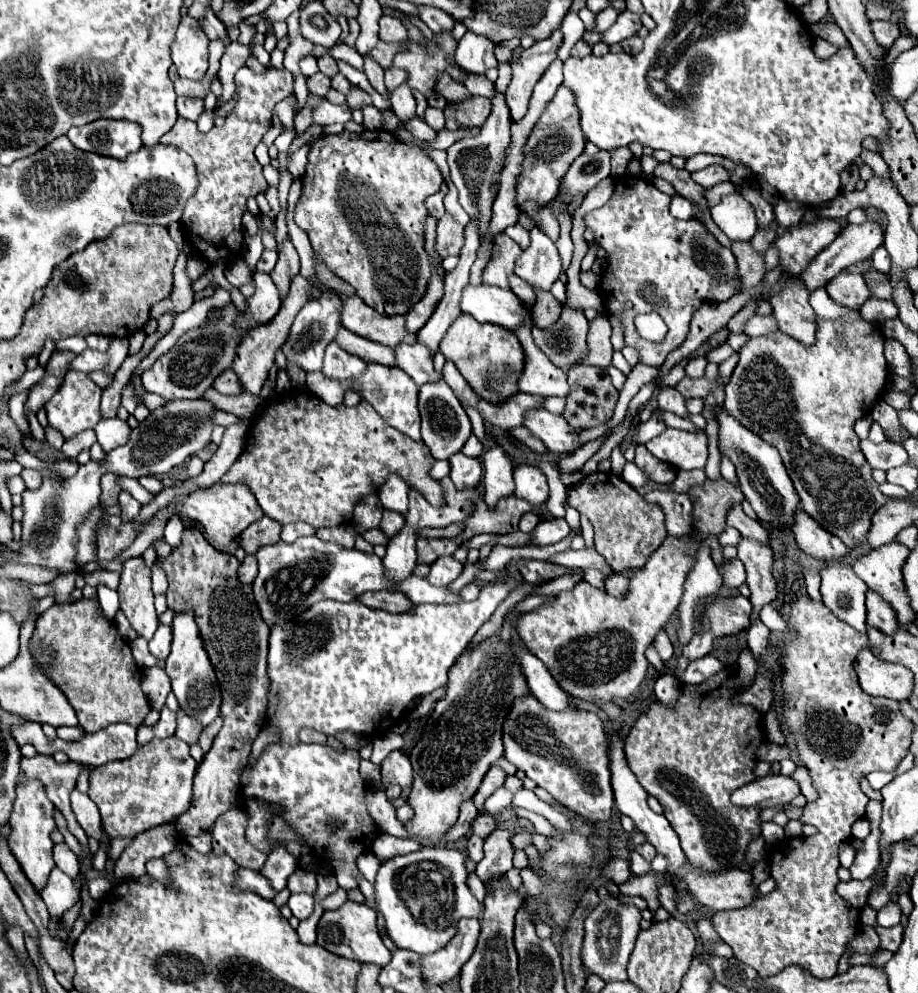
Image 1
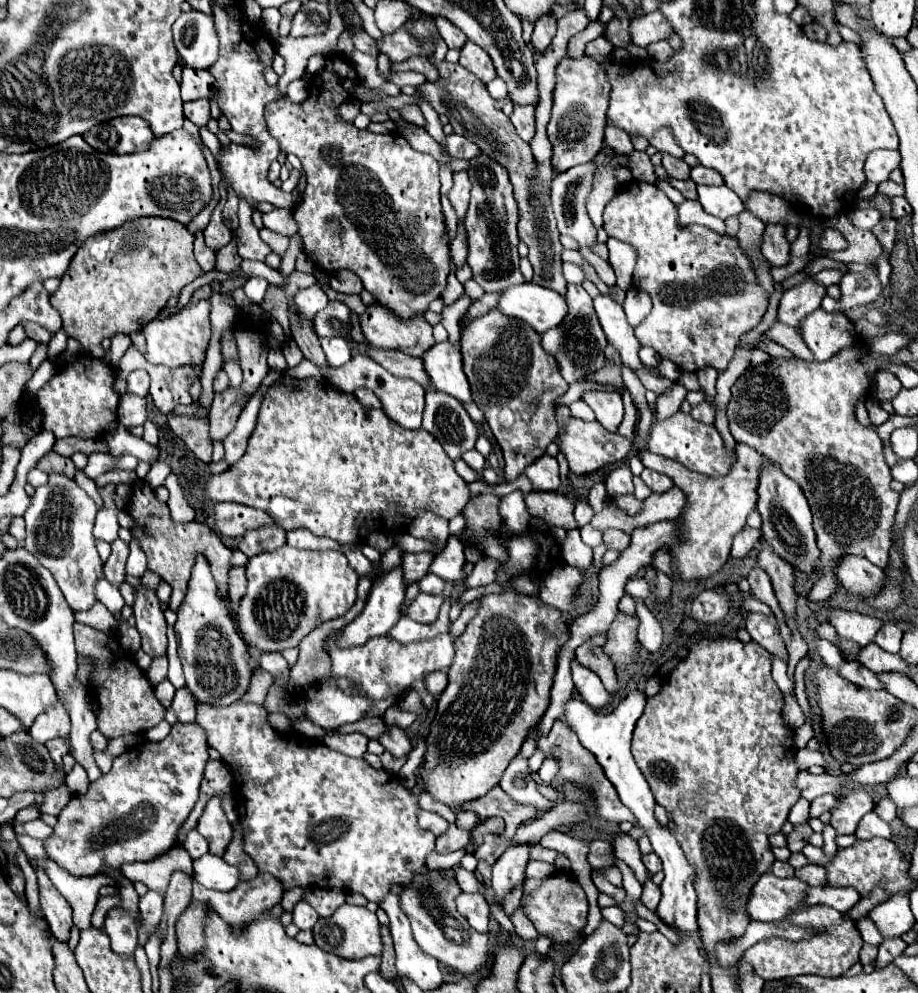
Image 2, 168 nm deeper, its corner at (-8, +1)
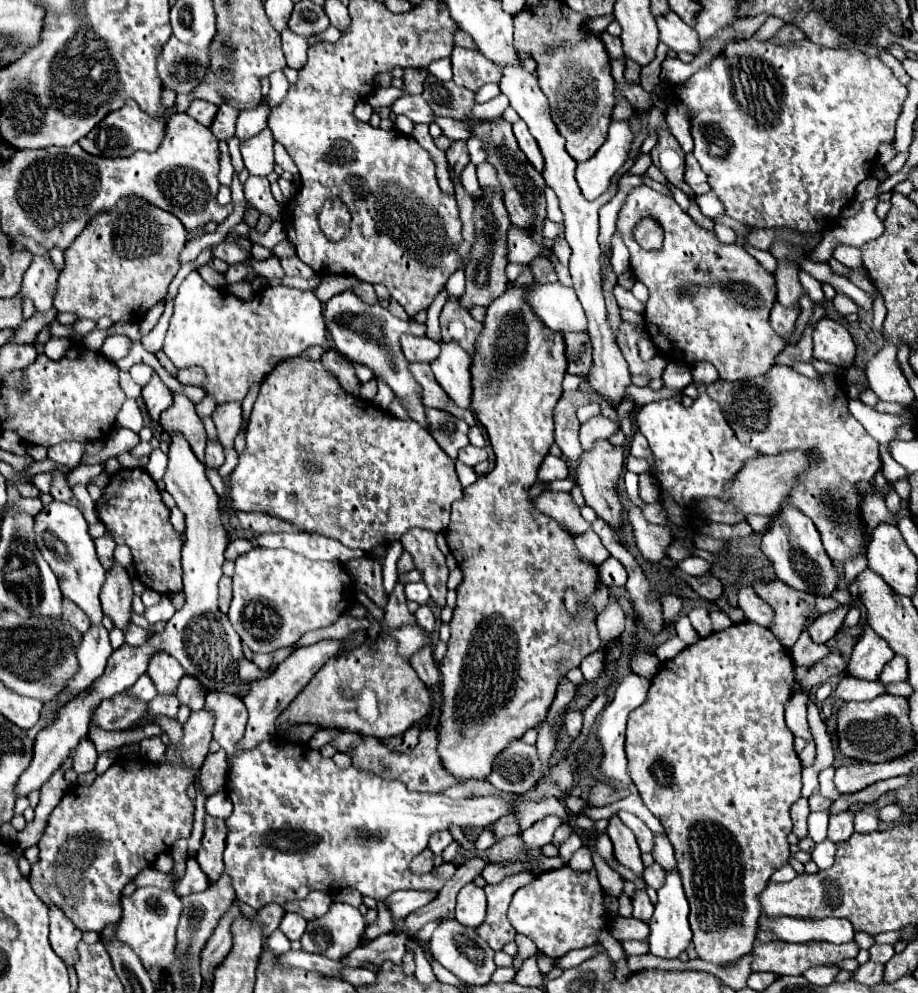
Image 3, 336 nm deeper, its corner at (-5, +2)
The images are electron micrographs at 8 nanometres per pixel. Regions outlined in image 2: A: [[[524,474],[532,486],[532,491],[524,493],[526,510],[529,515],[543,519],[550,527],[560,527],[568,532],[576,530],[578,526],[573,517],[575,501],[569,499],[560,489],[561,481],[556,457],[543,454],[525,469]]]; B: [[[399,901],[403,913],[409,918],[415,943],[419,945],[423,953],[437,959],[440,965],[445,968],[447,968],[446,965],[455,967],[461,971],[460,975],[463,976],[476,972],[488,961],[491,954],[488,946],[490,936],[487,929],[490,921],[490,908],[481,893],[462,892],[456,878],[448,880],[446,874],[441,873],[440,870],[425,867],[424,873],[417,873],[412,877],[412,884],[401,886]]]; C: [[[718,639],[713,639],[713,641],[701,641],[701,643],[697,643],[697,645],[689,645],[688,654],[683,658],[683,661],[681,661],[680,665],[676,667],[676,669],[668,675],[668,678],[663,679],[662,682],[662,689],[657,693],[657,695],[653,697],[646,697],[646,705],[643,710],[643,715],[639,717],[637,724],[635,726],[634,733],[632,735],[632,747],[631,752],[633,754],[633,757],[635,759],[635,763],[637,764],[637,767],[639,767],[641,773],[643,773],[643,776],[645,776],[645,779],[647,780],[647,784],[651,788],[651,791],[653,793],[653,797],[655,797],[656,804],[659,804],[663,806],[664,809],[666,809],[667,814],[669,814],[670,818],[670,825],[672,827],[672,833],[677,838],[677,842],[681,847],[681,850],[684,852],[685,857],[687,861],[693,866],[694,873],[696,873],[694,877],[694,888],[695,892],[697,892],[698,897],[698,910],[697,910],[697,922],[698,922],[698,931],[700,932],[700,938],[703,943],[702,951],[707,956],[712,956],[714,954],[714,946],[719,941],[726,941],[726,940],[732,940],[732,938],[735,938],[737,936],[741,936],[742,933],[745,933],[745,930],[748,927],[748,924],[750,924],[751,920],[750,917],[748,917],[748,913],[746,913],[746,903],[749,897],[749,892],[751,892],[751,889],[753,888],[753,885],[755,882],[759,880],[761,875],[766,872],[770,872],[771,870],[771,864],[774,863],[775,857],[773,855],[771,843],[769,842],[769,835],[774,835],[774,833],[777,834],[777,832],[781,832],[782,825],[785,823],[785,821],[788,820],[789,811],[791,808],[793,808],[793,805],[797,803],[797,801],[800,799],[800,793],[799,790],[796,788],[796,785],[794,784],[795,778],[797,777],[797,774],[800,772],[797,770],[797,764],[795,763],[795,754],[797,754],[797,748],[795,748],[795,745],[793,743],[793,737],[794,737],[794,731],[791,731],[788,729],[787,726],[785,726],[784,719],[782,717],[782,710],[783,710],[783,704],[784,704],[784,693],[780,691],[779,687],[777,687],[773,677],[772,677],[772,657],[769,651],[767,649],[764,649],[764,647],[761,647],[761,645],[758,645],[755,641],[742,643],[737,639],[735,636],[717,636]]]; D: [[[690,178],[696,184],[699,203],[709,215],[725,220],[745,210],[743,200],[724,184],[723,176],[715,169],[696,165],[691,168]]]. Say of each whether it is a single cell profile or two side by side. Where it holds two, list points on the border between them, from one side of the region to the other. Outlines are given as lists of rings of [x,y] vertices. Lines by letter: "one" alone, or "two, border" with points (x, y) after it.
A: two, border (560, 490), (546, 491), (532, 491)
B: two, border (462, 892), (455, 898), (457, 910), (473, 928), (487, 934)
C: one
D: two, border (724, 184), (699, 184), (696, 186)

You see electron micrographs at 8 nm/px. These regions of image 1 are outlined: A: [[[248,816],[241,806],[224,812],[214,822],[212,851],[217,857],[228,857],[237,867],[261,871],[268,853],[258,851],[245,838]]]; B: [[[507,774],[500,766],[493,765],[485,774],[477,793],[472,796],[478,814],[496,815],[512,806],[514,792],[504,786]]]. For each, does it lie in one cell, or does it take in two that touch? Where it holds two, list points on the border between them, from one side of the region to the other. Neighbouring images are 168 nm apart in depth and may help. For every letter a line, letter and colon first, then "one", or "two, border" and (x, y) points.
A: one
B: two, border (503, 785), (484, 802), (483, 807), (486, 812)

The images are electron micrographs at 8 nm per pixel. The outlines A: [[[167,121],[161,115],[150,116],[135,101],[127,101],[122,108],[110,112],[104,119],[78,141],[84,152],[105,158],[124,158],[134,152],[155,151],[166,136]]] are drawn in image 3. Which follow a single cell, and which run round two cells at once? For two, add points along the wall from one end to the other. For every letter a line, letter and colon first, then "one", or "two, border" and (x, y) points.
A: one

